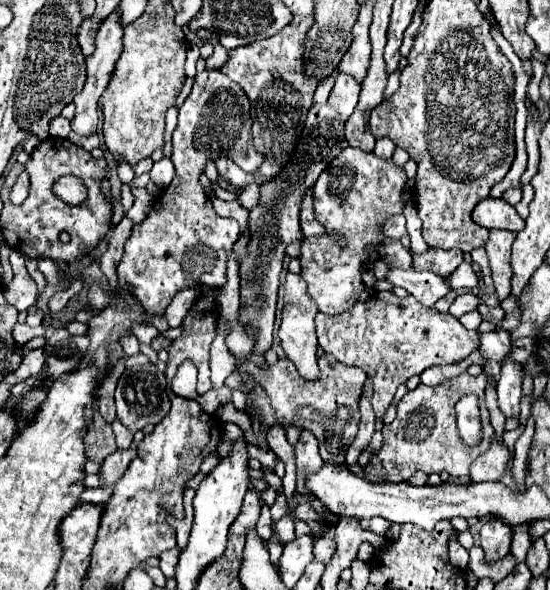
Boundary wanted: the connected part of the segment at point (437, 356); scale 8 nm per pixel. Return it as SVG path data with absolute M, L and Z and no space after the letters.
M377 292L366 301L359 301L349 310L335 314L335 316L325 316L319 312L315 316L315 326L317 326L319 346L325 352L333 354L343 364L349 364L349 366L353 364L353 366L363 368L367 372L367 376L371 378L371 382L373 382L371 406L373 406L377 420L383 418L399 384L407 382L415 374L421 374L421 370L425 370L429 366L443 366L443 364L453 364L453 362L463 360L473 350L477 350L477 338L479 338L479 332L465 330L455 316L441 314L434 307L423 306L413 296L397 298L391 292Z

